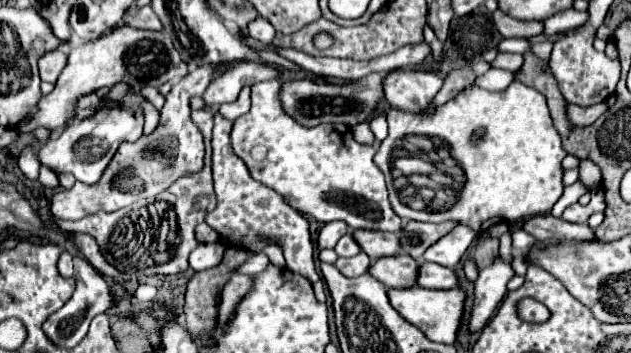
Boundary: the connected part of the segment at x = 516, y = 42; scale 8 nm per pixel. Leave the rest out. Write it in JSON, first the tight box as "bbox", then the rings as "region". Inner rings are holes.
{"bbox":[498,37,530,53],"region":[[[514,37],[514,39],[502,39],[498,43],[498,53],[524,53],[530,49],[530,43],[526,39]]]}

